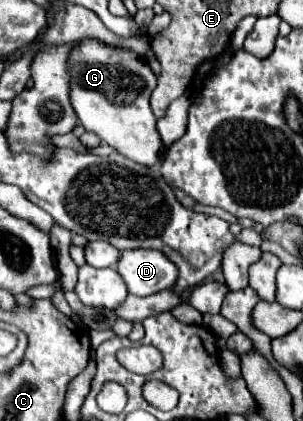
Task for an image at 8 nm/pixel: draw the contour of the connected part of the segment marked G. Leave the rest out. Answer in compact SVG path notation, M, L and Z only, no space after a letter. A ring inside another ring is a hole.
M81 39L69 53L69 99L87 131L95 131L103 143L115 147L121 155L143 163L157 165L163 143L155 129L155 115L149 107L149 95L157 83L149 63L137 53L107 45L99 39ZM159 149L159 155L157 155Z

